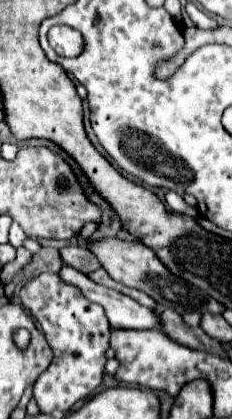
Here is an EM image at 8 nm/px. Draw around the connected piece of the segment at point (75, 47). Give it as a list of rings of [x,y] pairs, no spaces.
[[[52,27],[48,39],[50,39],[50,47],[62,57],[78,57],[84,49],[82,33],[70,27]]]

